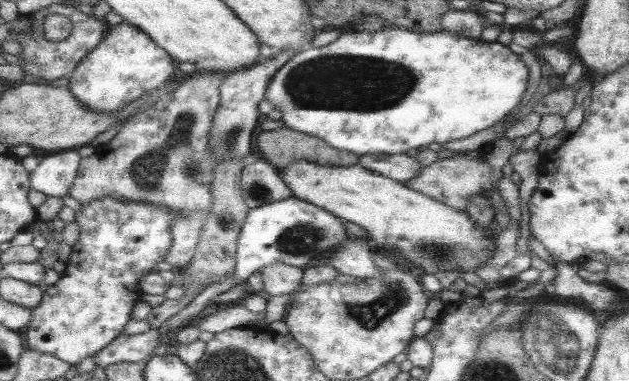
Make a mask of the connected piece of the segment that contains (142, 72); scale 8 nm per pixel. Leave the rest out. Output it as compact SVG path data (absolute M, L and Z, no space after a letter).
M109 26L108 34L69 72L66 88L72 98L94 114L112 114L128 102L154 91L177 73L176 62L134 26Z

